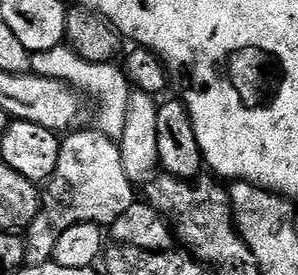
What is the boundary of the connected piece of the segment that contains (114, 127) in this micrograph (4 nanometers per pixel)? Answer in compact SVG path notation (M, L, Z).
M67 46L54 50L32 53L31 71L37 76L54 76L63 80L79 90L85 97L93 96L96 99L96 124L95 127L102 133L113 138L119 138L126 130L126 110L130 95L130 83L125 76L125 69L115 63L91 64L86 62L77 52Z

